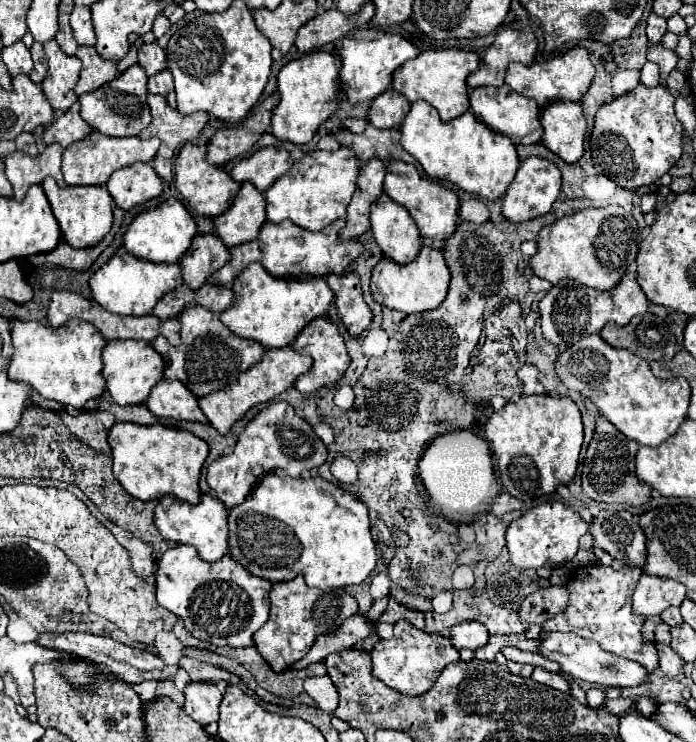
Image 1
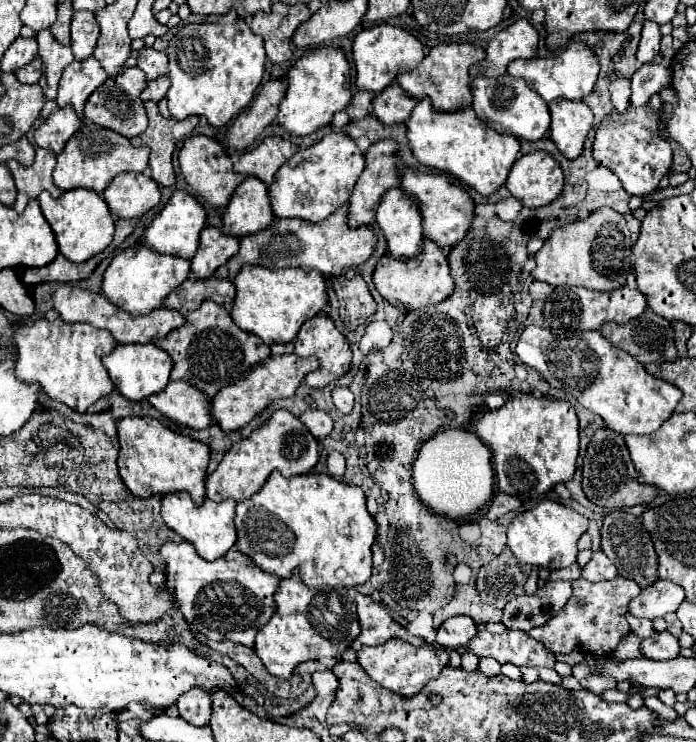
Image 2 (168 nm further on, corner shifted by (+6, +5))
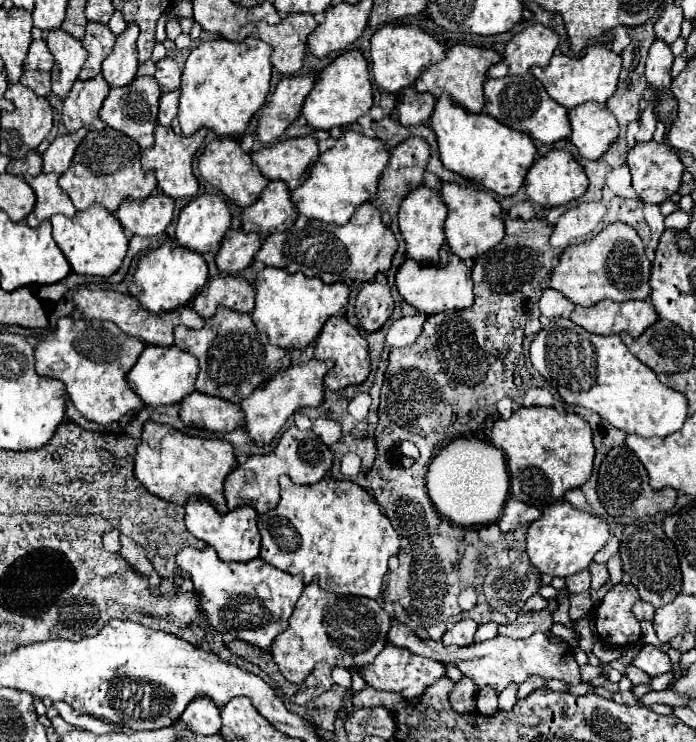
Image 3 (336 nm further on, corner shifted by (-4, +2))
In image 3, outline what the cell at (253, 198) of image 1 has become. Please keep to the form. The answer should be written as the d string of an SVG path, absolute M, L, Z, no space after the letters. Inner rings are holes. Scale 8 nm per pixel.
M270 181L258 201L242 211L242 231L268 237L294 225L298 211L290 201L290 189L284 181Z

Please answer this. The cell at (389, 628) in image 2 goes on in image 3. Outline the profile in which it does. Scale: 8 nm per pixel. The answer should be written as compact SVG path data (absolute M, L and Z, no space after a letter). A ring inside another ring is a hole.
M392 619L392 629L388 631L388 643L394 647L406 647L416 655L424 655L430 659L436 659L440 663L454 663L458 669L466 675L472 677L478 687L492 685L498 693L508 685L508 683L522 683L526 681L528 675L540 675L546 679L560 679L570 685L582 683L580 673L578 673L578 663L574 661L574 649L568 645L554 645L550 643L546 633L534 633L532 637L526 639L508 639L508 637L494 637L482 643L472 643L468 647L446 647L440 641L434 639L420 639L416 637L410 627L404 623Z

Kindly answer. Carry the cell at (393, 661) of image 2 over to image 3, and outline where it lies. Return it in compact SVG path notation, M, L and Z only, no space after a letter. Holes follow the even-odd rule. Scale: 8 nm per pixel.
M386 645L384 651L376 655L376 661L370 665L360 667L362 679L380 691L394 691L400 693L404 699L414 699L424 693L424 689L432 683L436 683L440 677L446 675L446 665L440 665L440 661L432 661L420 655L414 655L408 649L398 649L394 645Z

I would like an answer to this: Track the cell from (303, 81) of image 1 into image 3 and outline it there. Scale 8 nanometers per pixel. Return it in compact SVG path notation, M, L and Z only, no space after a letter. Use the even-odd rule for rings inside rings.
M352 49L338 55L330 65L326 65L320 71L314 89L304 99L302 117L316 131L328 131L332 127L346 127L356 123L356 119L366 115L370 107L372 107L372 85L370 85L368 65L362 53Z

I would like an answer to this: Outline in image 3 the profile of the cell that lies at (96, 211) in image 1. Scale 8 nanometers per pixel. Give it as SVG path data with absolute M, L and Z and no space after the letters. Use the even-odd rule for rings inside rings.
M90 205L86 211L78 211L74 217L56 215L50 217L50 221L54 225L54 241L74 273L108 277L120 269L128 249L128 237L114 213L108 213L108 209L102 209L102 205Z

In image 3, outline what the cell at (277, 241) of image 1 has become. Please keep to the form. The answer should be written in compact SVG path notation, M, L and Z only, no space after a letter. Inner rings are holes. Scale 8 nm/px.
M370 203L360 205L356 213L350 217L346 225L332 225L316 219L306 219L300 215L292 229L282 231L282 233L272 233L262 241L260 251L256 253L254 261L262 261L268 267L282 267L288 271L302 271L306 277L318 277L324 283L336 283L336 281L372 281L378 271L386 273L392 263L392 255L398 249L398 241L394 233L382 223L380 211L372 207Z

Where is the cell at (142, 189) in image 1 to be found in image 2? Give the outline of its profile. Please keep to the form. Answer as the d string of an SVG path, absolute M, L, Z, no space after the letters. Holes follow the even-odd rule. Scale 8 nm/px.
M120 174L104 192L110 212L124 220L138 220L158 206L160 188L146 174Z

